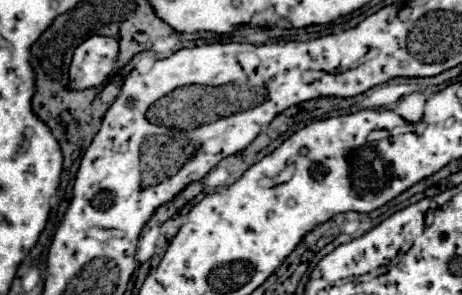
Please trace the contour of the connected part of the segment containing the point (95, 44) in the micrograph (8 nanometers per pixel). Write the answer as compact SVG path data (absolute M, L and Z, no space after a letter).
M90 36L76 46L70 62L68 88L86 90L100 86L116 68L118 42L110 36Z

